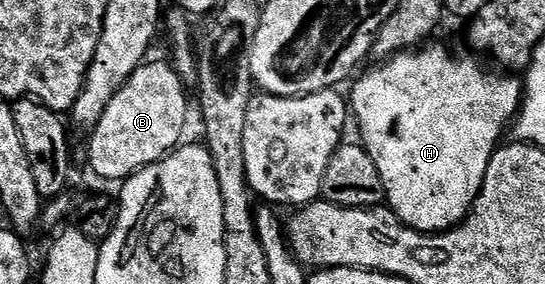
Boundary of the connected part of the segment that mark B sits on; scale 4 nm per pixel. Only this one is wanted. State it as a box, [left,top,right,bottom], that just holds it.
[88,62,189,181]

